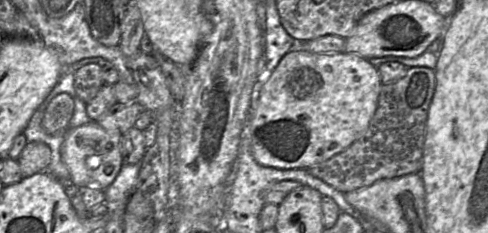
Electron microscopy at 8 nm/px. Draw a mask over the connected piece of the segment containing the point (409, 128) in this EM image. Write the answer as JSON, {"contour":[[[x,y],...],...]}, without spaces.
{"contour":[[[410,67],[401,79],[381,85],[376,112],[366,133],[344,151],[306,170],[342,193],[369,186],[380,179],[420,173],[428,111],[435,91],[435,71],[428,67]]]}

